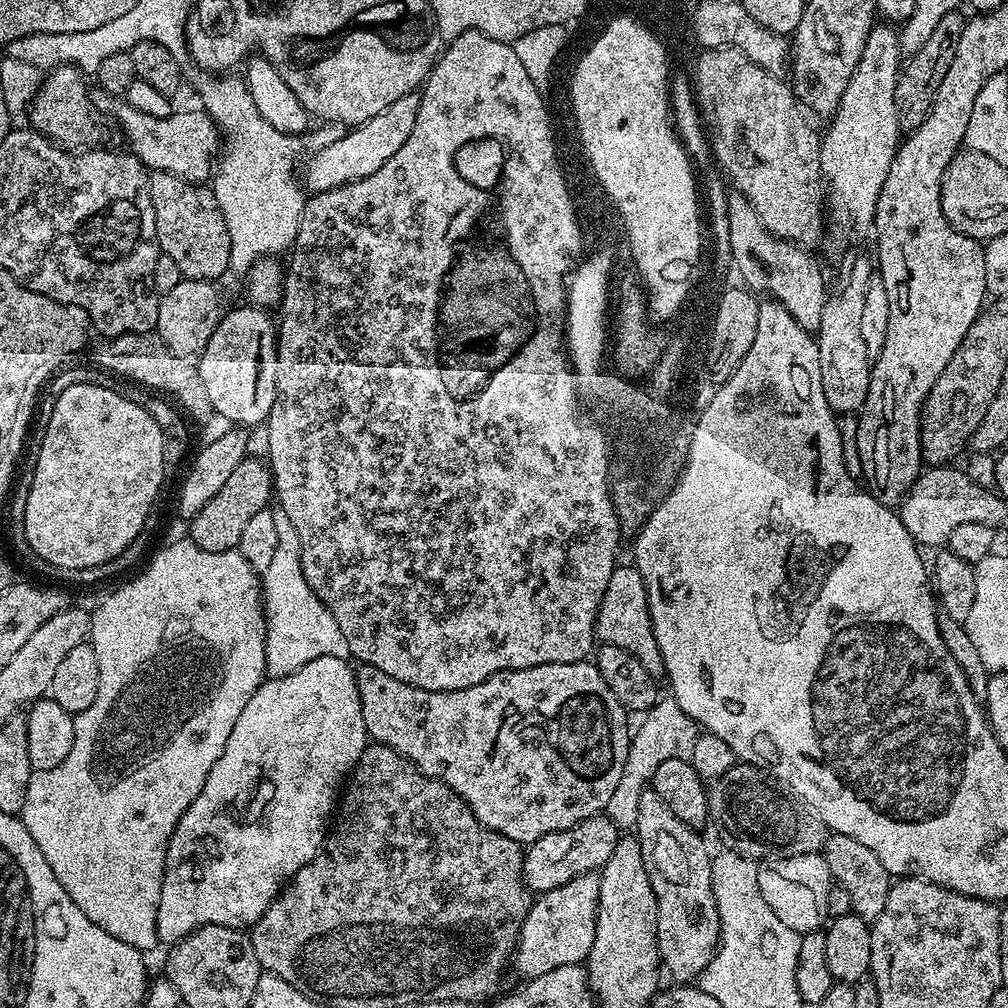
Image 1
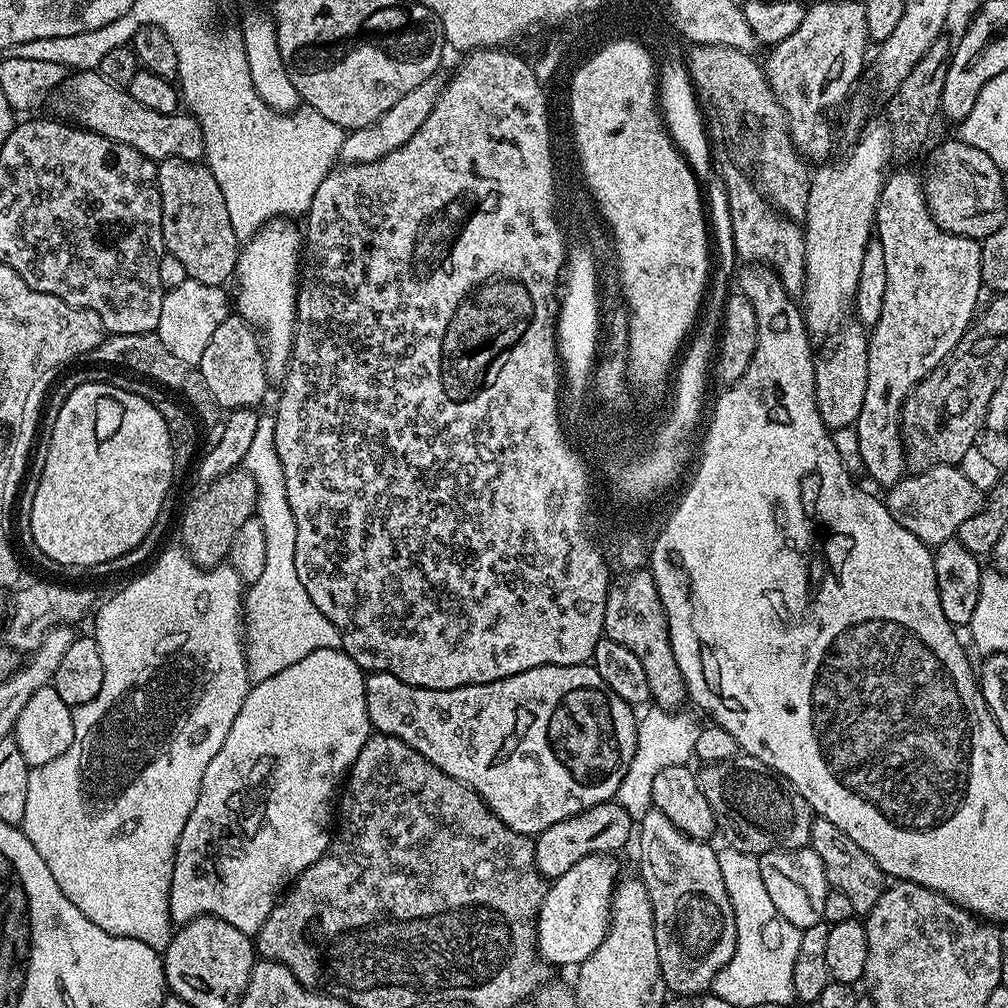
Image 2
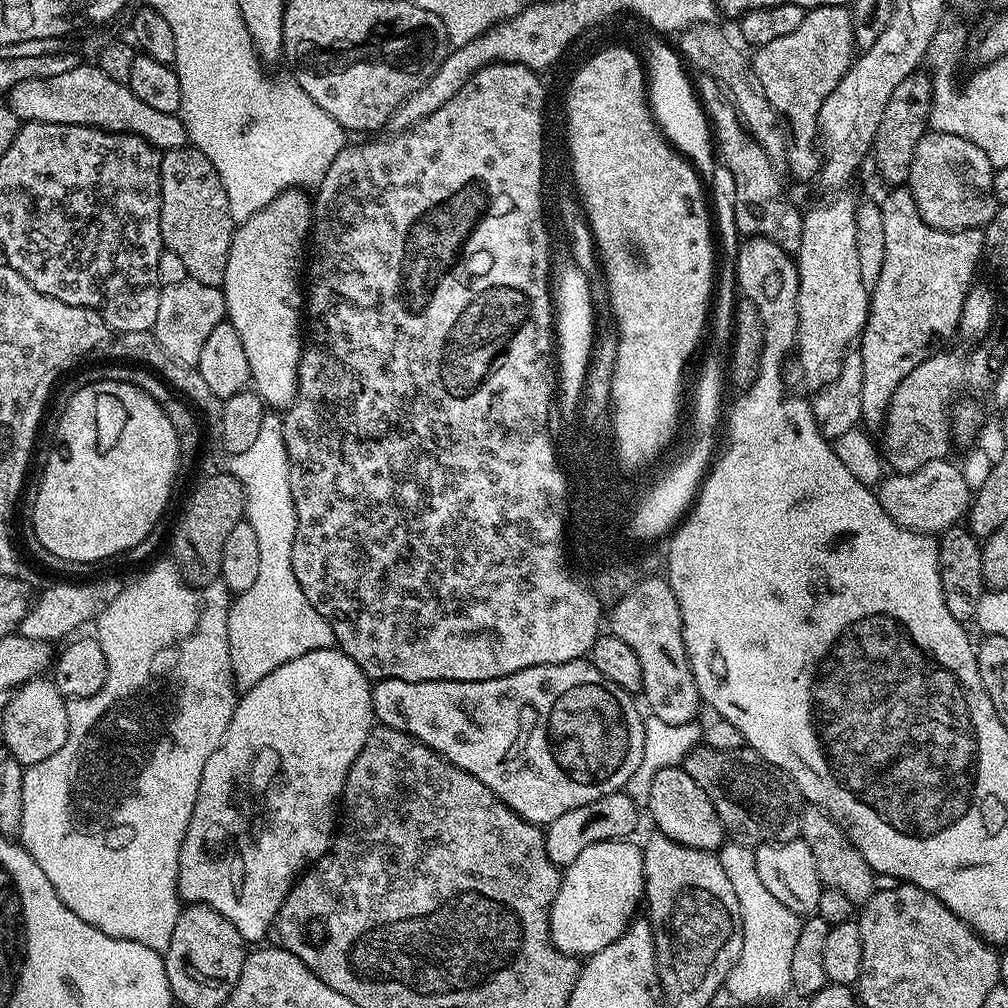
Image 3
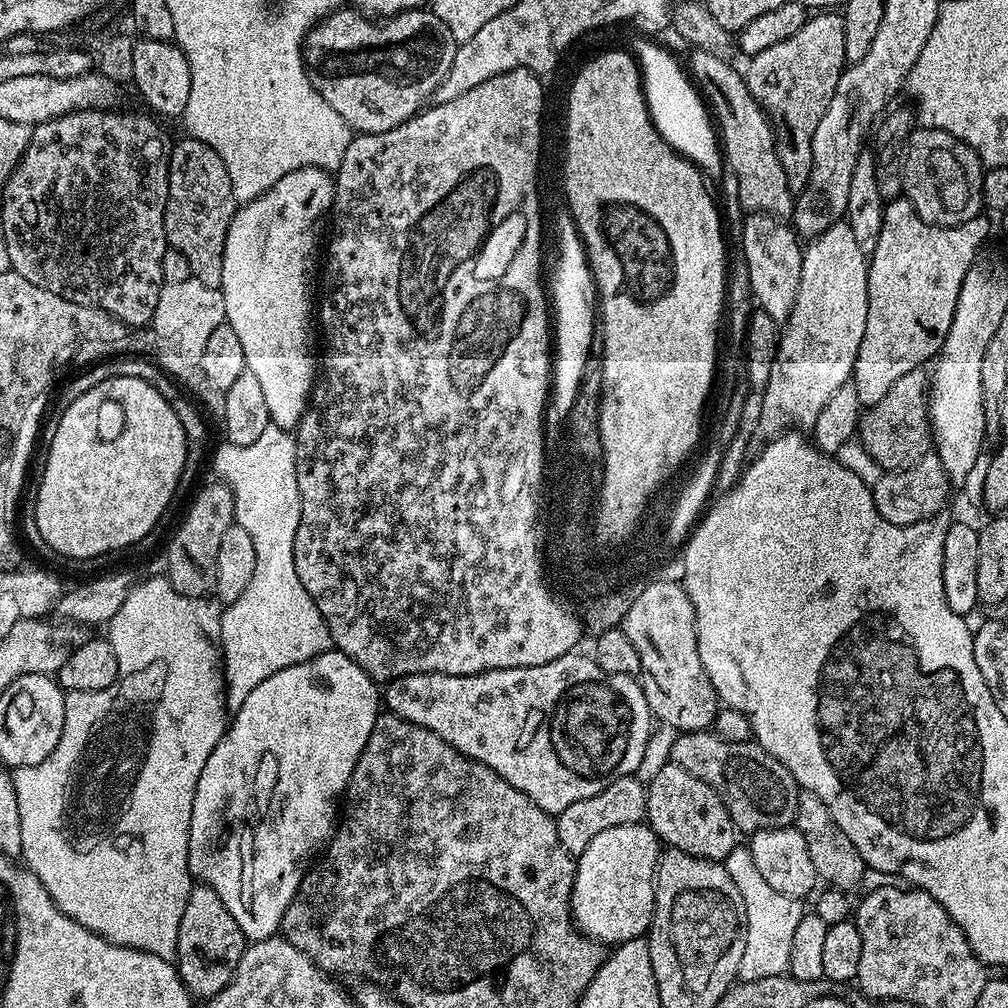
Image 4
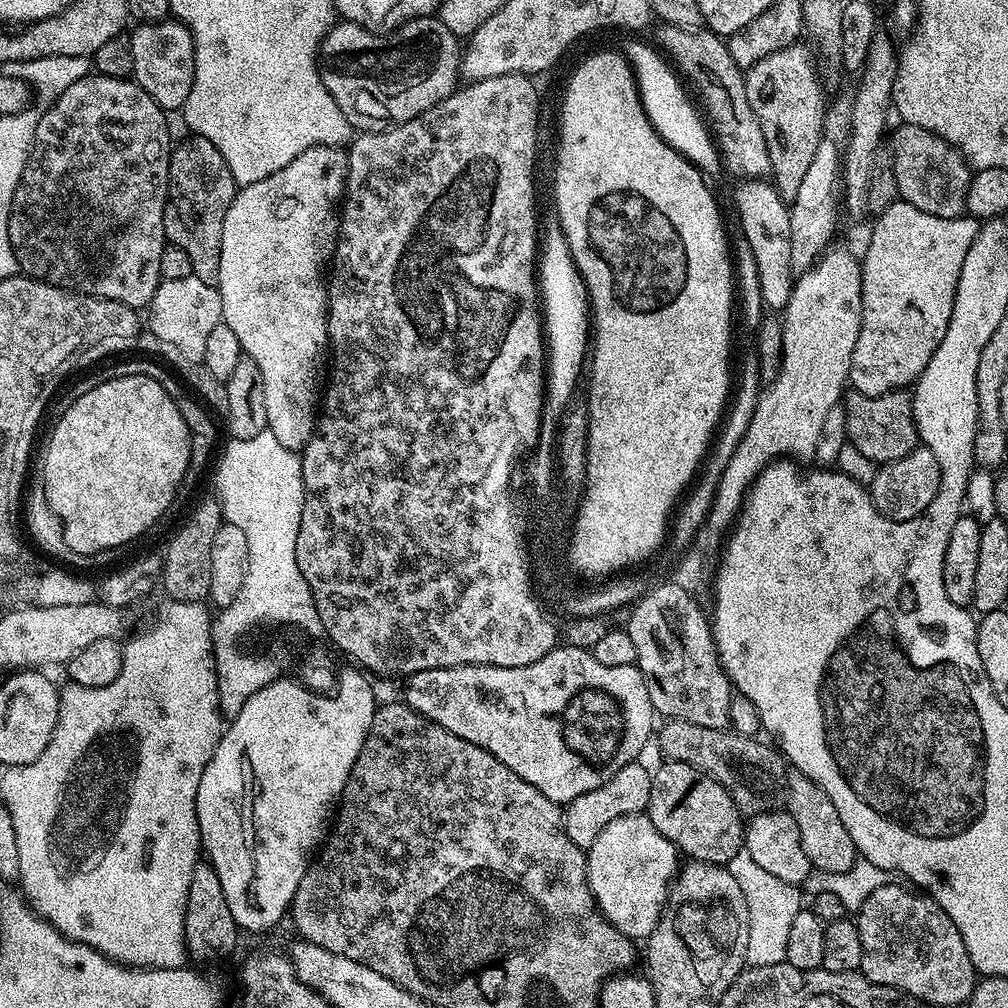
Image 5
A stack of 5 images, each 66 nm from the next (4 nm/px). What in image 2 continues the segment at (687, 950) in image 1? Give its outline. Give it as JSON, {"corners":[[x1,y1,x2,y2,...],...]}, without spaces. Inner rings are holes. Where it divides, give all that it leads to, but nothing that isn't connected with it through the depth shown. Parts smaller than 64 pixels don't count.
{"corners":[[651,810,638,822,638,840,640,836,640,869,638,875,640,880,646,886,646,894,652,903,654,910,654,942,658,942,658,962,662,966,662,978,664,979,664,987,669,993,675,994,680,998,691,998,707,993,712,987,712,979,726,966,726,962,730,960,736,949,736,923,734,922,734,910,730,902,730,894,726,894,726,882,722,882,722,870,718,867,718,858,716,857,717,849,711,848,711,843,695,840,686,834,682,834,682,830,678,830,678,826,674,826,674,822,670,822,670,818,666,818,666,814]]}

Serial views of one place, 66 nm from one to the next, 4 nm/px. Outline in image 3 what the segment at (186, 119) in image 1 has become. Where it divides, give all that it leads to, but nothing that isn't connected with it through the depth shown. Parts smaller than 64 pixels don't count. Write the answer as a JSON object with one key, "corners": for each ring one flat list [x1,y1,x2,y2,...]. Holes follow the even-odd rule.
{"corners":[[81,62,76,68,56,70,45,79,18,82,6,92,6,103,20,122,91,124,94,128,105,128,107,132,133,132,161,150,182,148,189,143,188,132,179,115,150,110,138,94,128,89,127,83,110,78,96,62]]}

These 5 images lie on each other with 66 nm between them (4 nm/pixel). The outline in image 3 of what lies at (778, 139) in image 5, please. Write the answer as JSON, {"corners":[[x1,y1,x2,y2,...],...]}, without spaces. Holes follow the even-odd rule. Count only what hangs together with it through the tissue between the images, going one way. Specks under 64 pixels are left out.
{"corners":[[843,3,809,8,802,23,791,34,759,45,753,52,756,53,751,53,750,71,755,83,770,106,776,109,777,117,786,129,783,163,788,163,788,172,794,179,815,181,822,163,818,147,818,110,822,110,822,102,830,98,830,90,842,82,858,52,852,13]]}

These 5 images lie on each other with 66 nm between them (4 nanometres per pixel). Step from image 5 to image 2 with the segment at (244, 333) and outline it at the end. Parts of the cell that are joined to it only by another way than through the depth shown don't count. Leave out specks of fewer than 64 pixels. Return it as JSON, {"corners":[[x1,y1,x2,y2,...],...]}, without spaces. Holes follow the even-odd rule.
{"corners":[[288,218,271,220,269,224,263,224,248,240,243,241,234,273,234,285,236,284,236,296,234,292,235,311,243,320,247,320,262,337,264,365,269,377,276,382,283,381,284,374,288,370,288,360,292,356,292,338,296,333,296,285,302,259,302,232,299,227,295,228,291,223,295,224]]}

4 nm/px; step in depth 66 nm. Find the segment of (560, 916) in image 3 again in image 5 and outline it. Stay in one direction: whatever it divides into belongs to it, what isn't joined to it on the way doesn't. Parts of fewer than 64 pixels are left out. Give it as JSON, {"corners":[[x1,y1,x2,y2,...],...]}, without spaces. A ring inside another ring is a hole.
{"corners":[[646,814,623,816,614,818,598,838,586,850,588,858,588,885,592,896,606,919,615,926,619,932,626,934,634,942,643,941,658,926,661,916,668,902,668,894,672,881,676,879,678,863,678,849,676,849,665,836,658,834,654,822]]}

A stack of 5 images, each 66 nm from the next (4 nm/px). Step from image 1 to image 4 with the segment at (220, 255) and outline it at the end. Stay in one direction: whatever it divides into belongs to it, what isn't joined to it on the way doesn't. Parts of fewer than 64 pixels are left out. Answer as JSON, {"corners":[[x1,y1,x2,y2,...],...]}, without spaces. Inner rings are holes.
{"corners":[[191,138,171,145,168,153,168,201,164,211,164,229,168,247,178,250,190,265,192,279,219,288,222,282,222,254,226,234,238,202,226,174,226,162,206,146]]}

